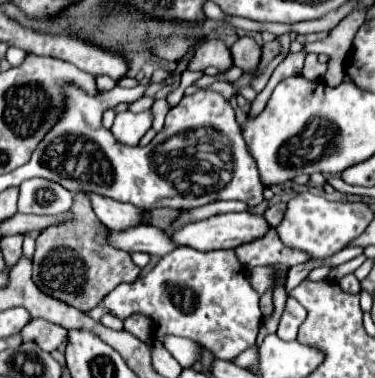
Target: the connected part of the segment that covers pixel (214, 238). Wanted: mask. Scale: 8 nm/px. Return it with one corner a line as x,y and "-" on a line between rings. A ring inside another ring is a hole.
226,213
214,215
204,221
188,223
176,233
170,233
178,245
190,245
198,251
234,249
242,243
260,239
270,231
270,223
264,215
254,213

